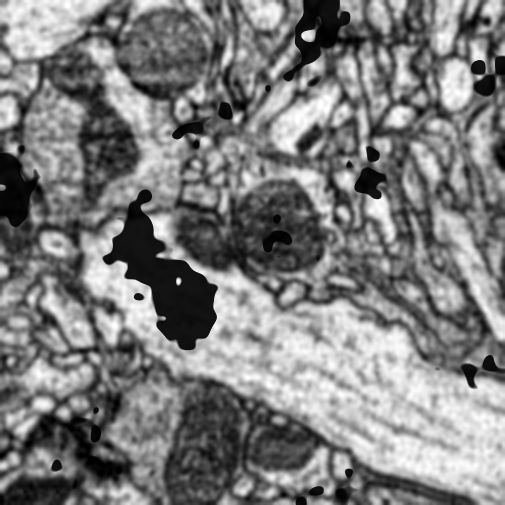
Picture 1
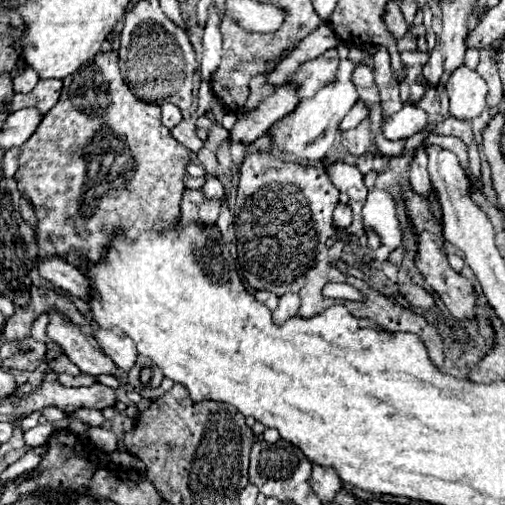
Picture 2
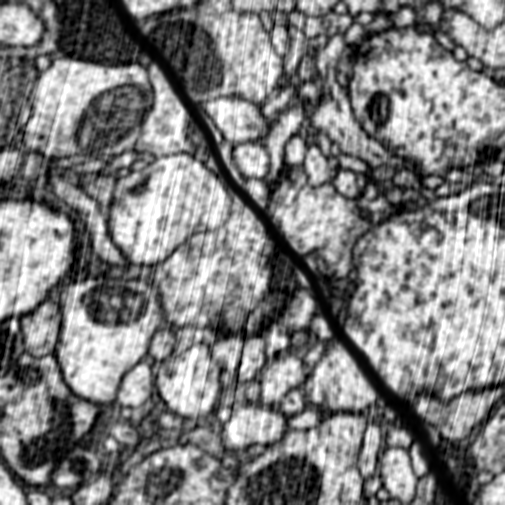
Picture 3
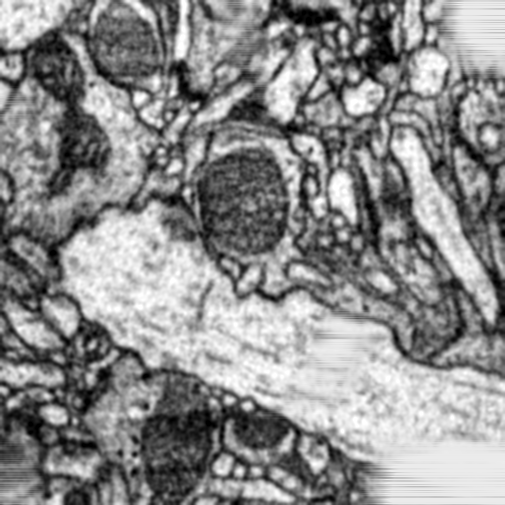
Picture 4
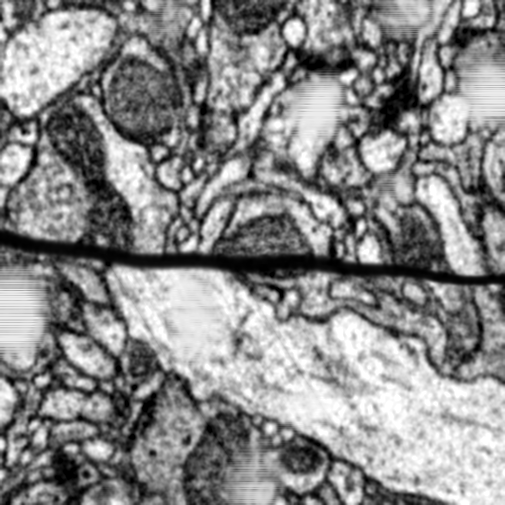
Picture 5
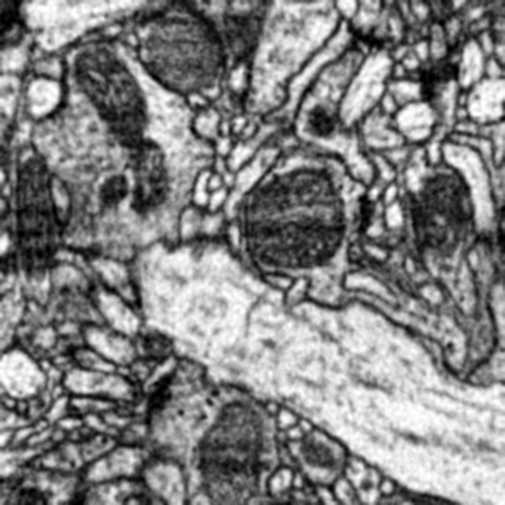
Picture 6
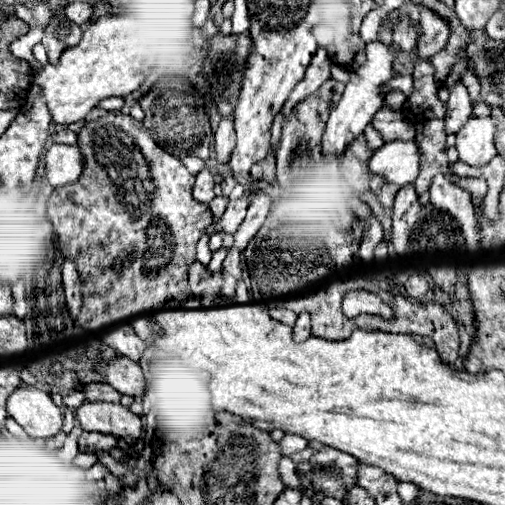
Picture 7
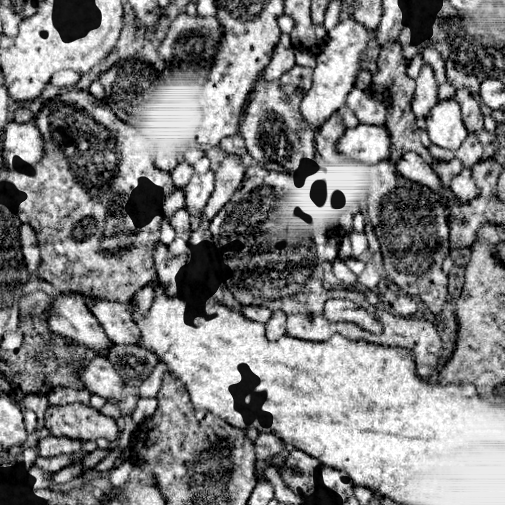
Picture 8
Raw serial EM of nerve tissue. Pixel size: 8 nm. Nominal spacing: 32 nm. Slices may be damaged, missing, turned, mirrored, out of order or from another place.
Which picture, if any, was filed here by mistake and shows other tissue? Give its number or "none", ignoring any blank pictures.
3

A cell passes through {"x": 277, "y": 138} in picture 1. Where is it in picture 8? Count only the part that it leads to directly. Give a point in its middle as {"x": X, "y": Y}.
{"x": 337, "y": 68}

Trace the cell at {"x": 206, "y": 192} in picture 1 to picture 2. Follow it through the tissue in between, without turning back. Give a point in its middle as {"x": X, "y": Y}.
{"x": 195, "y": 209}

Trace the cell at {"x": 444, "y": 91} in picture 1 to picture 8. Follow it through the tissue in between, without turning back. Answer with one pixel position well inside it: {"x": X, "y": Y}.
{"x": 445, "y": 128}

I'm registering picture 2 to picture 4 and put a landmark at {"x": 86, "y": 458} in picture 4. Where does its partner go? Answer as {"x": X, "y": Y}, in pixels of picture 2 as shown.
{"x": 132, "y": 484}

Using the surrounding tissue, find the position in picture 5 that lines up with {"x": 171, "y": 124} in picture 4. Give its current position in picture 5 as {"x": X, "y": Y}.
{"x": 190, "y": 187}

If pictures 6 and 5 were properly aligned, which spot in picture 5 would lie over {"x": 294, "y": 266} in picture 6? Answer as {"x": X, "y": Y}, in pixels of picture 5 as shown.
{"x": 280, "y": 277}

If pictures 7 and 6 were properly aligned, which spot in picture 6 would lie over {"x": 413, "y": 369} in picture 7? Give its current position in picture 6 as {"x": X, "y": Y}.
{"x": 410, "y": 366}

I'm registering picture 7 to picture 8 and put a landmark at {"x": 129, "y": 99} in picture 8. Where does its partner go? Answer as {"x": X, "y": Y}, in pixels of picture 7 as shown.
{"x": 170, "y": 128}

